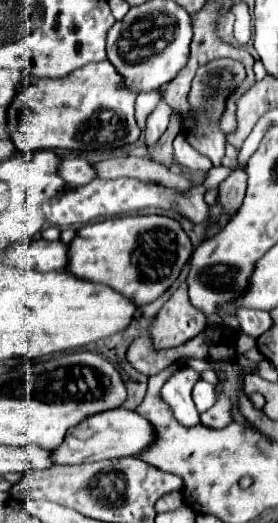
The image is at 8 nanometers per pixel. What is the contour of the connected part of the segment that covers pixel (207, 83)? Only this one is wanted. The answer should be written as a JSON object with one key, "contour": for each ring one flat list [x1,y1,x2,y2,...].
{"contour":[[225,58,203,64,197,70,195,78,193,78,193,88,189,92,189,100,191,100,193,108,195,108,193,114,191,114,191,118,195,116,195,128,193,128,193,124,189,124,189,128,185,128,183,132,185,132,187,142,197,152,201,152,203,156,207,156,215,166,221,166,221,160,225,156,225,134,219,130,217,120,219,120,221,112,223,112,223,102,225,102,229,90,235,84,239,84,243,78,245,78,243,64,241,62,235,62,235,60,225,60]]}

